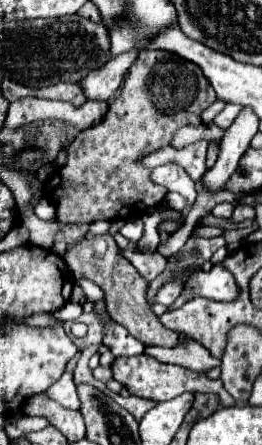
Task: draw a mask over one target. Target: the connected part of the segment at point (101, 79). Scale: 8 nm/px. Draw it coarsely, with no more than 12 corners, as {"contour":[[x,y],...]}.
{"contour":[[137,52],[115,56],[83,82],[87,100],[109,102]]}

